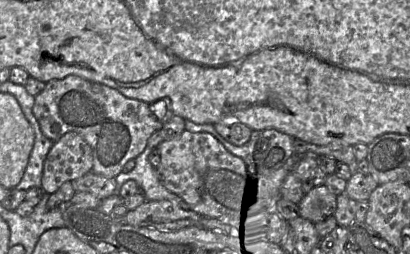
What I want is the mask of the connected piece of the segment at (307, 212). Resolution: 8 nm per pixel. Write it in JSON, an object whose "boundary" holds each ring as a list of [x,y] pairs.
{"boundary":[[[324,185],[316,186],[298,203],[299,217],[313,224],[323,222],[336,210],[337,196]]]}

